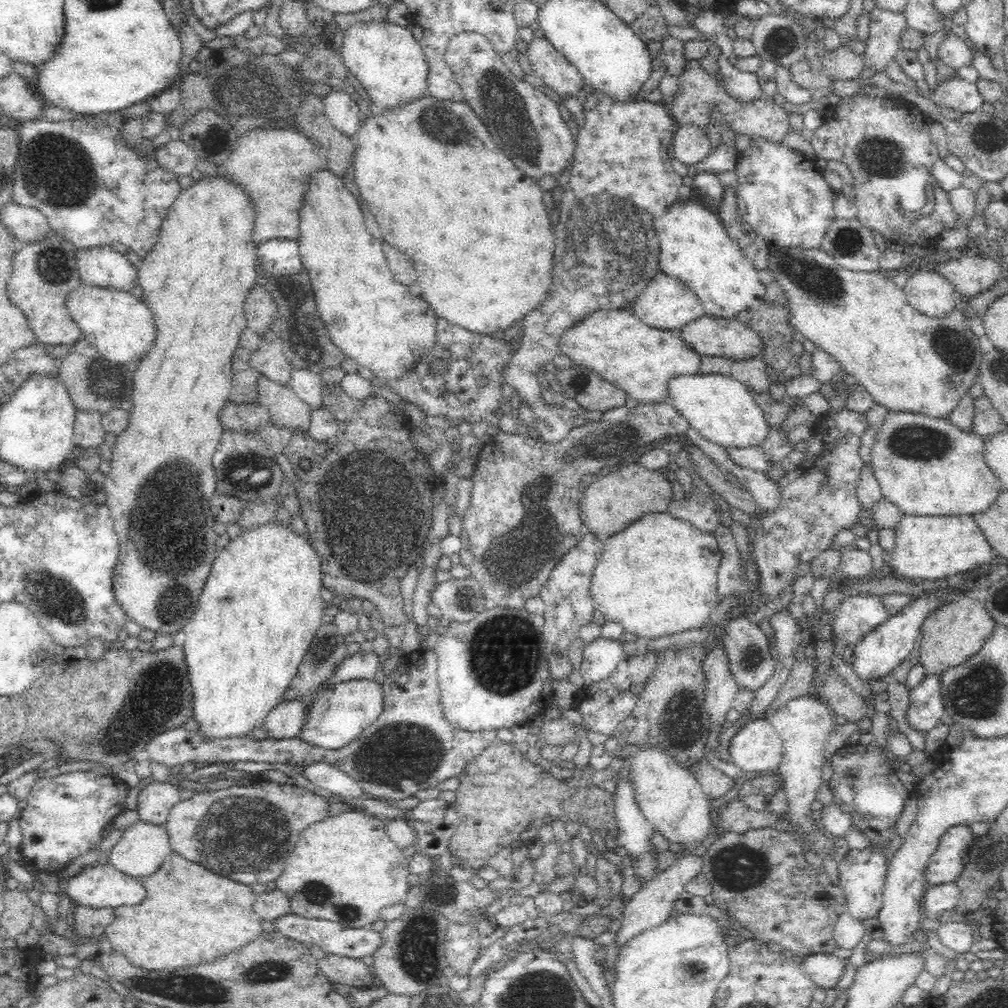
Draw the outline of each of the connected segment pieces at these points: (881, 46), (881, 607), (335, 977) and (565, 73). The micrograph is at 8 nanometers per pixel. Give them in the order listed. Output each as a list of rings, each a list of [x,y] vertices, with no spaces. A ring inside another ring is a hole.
[[[875,5],[870,13],[869,37],[864,41],[865,48],[861,55],[863,68],[868,68],[872,72],[884,72],[886,66],[892,62],[896,51],[901,48],[900,34],[907,28],[904,13],[894,13]]]
[[[850,596],[833,612],[828,631],[837,634],[843,647],[853,648],[868,632],[884,624],[891,614],[882,598]]]
[[[326,953],[326,956],[317,960],[317,967],[330,982],[348,984],[354,988],[368,988],[374,984],[370,967],[360,959]]]
[[[545,36],[534,37],[526,54],[531,62],[532,74],[541,77],[545,86],[558,94],[576,96],[583,88],[583,78],[578,69]]]

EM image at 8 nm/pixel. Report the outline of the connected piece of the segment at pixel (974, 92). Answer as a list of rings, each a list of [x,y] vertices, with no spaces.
[[[959,76],[938,84],[934,94],[932,92],[932,100],[942,109],[949,108],[962,115],[980,109],[985,101],[977,89],[977,84],[968,84]]]

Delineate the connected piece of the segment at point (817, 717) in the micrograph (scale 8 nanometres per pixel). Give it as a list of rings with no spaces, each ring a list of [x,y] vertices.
[[[812,694],[795,698],[788,704],[778,707],[770,717],[771,725],[784,743],[783,756],[777,770],[785,782],[785,811],[780,815],[790,822],[788,831],[797,838],[805,850],[814,852],[822,859],[828,856],[834,858],[834,854],[839,854],[838,850],[841,848],[841,844],[822,832],[812,819],[812,802],[821,782],[824,744],[835,725],[834,717],[831,708]]]

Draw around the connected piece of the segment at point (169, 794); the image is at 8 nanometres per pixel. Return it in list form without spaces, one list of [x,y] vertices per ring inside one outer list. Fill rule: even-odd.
[[[147,781],[139,789],[139,818],[156,824],[166,824],[170,810],[180,802],[176,785],[170,782]]]

